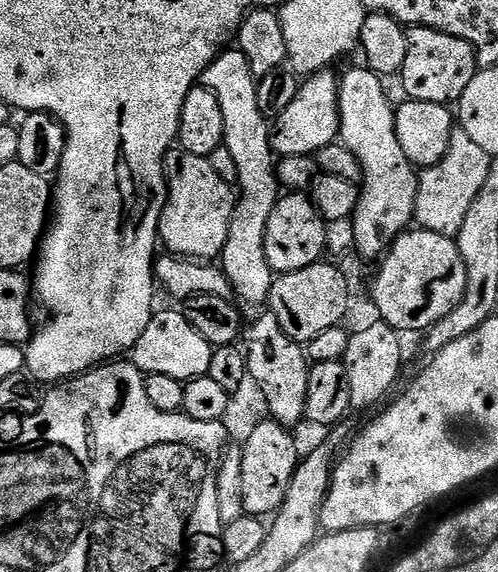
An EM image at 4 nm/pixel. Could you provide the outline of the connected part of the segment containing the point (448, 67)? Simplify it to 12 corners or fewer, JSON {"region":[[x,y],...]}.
{"region":[[409,28],[398,74],[414,101],[459,102],[478,71],[466,39]]}

